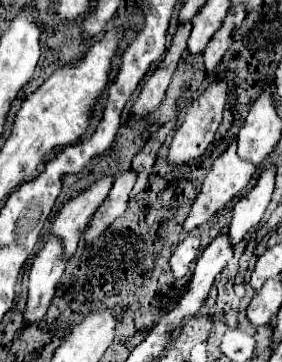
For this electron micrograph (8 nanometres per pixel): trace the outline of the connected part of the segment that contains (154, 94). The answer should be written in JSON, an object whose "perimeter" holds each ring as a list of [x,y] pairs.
{"perimeter":[[[180,22],[174,36],[172,36],[172,42],[170,42],[170,48],[166,50],[166,56],[164,60],[156,66],[156,70],[144,80],[142,88],[140,88],[140,94],[132,106],[132,114],[136,118],[142,118],[146,116],[148,112],[152,112],[154,108],[160,106],[162,98],[164,98],[164,92],[170,84],[170,78],[178,66],[178,60],[180,60],[180,54],[182,50],[186,48],[186,42],[188,42],[188,36],[190,36],[190,24],[188,22]]]}

